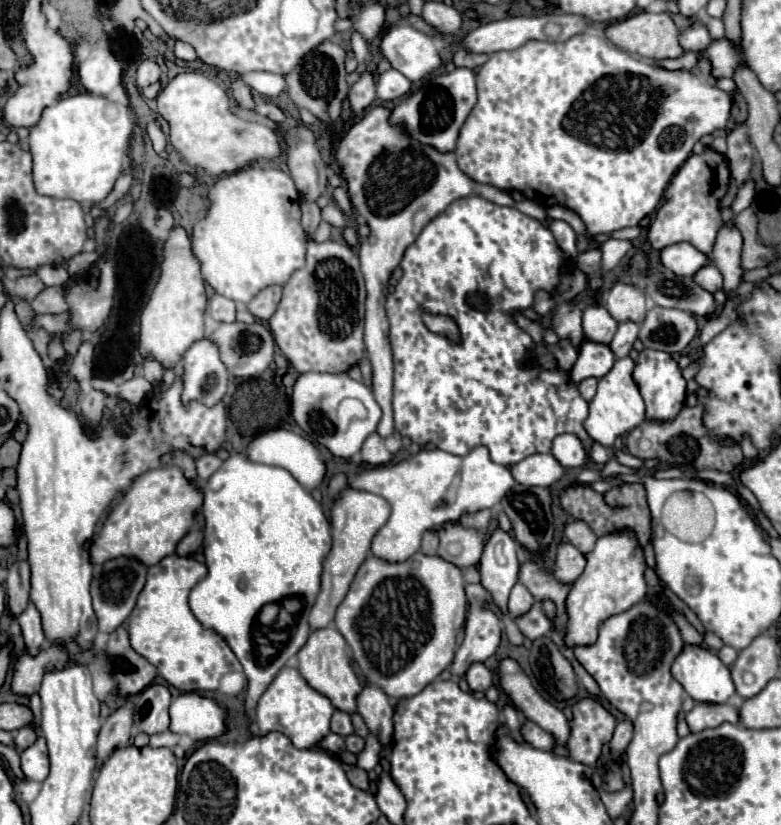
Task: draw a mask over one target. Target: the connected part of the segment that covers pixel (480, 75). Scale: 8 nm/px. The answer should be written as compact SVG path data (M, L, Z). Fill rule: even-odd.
M580 33L574 35L574 39L568 39L566 43L542 43L542 41L528 41L526 45L512 49L512 51L498 51L492 53L490 59L478 69L476 73L476 85L478 85L478 101L472 107L466 123L460 129L460 137L456 143L456 159L458 167L474 181L486 183L492 187L498 187L502 191L518 191L526 199L538 203L540 207L552 207L552 205L562 205L572 209L574 213L580 215L584 221L586 229L592 235L598 233L610 233L616 229L624 227L636 227L646 215L654 213L664 189L668 187L670 179L674 173L680 169L680 165L688 159L692 153L694 143L708 133L714 133L716 129L724 129L734 97L714 85L708 85L698 73L694 71L666 71L664 67L654 67L654 61L650 59L640 59L636 55L630 55L618 47L614 47L608 39L590 35L590 33Z

